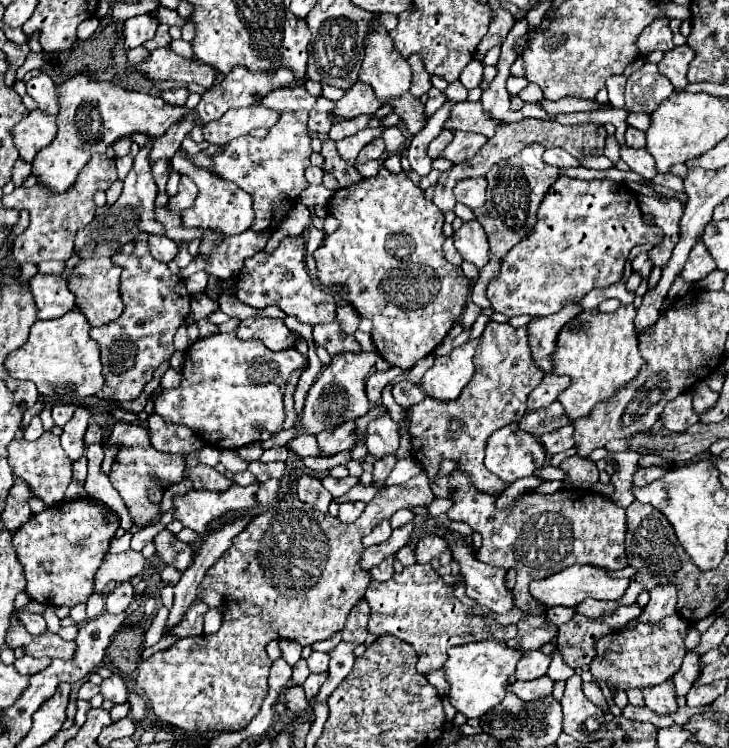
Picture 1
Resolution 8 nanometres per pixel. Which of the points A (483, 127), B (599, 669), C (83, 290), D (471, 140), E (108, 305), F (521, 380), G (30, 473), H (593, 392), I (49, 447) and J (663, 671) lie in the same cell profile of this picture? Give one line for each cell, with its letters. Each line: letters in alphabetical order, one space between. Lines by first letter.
A
B J
C E
D
F
G I
H

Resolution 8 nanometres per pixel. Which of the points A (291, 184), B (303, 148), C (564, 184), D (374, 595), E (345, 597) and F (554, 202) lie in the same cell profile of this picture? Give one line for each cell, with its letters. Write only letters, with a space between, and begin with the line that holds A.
A B
C F
D
E

